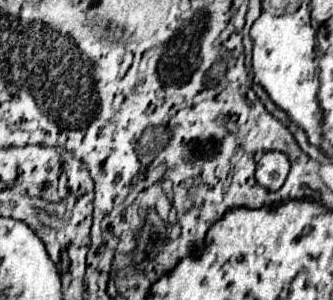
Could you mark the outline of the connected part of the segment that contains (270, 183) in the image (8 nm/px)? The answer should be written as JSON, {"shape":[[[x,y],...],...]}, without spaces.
{"shape":[[[267,152],[263,158],[257,162],[257,182],[265,186],[267,190],[279,190],[287,178],[289,170],[289,160],[285,154],[279,152]]]}

